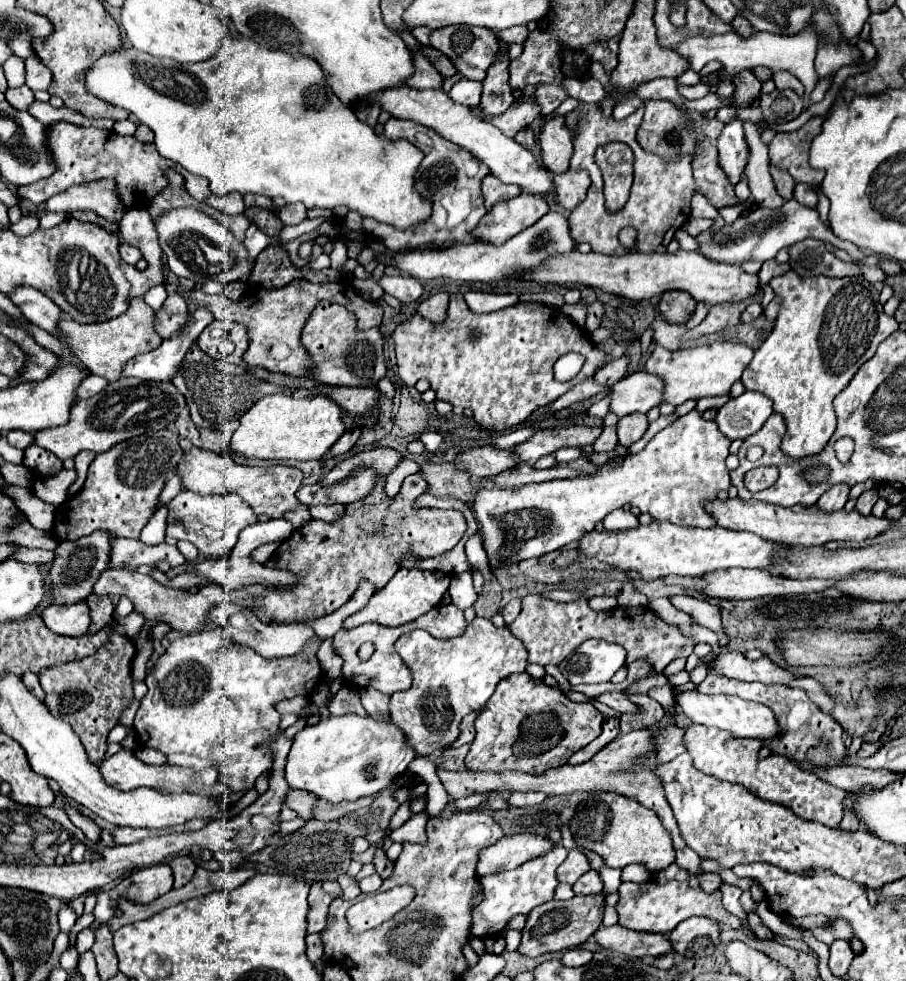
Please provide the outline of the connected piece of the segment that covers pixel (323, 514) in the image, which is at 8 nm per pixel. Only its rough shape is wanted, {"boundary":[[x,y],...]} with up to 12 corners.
{"boundary":[[313,506],[313,518],[335,522],[347,506]]}

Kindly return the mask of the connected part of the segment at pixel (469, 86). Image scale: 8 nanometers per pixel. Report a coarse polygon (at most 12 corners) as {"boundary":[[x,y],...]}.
{"boundary":[[461,78],[449,96],[473,108],[481,100],[481,82]]}

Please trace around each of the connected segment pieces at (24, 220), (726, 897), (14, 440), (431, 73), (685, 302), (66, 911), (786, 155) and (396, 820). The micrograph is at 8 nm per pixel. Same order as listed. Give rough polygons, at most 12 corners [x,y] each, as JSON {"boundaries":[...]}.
{"boundaries":[[[23,214],[17,224],[11,224],[15,234],[23,236],[39,228],[39,218]],[[721,886],[723,906],[740,918],[742,929],[757,938],[747,924],[747,913],[741,908],[741,890],[735,886]],[[23,430],[7,434],[11,446],[25,450],[33,444],[33,434]],[[413,54],[415,72],[411,88],[441,88],[443,76],[421,54]],[[669,290],[657,312],[671,324],[685,324],[697,302],[691,294]],[[68,906],[58,912],[60,929],[68,935],[74,926],[77,915]],[[813,116],[795,132],[777,132],[771,164],[795,182],[817,186],[825,172],[809,166],[809,146],[827,116]],[[411,802],[399,806],[390,821],[390,831],[401,827],[412,816]]]}

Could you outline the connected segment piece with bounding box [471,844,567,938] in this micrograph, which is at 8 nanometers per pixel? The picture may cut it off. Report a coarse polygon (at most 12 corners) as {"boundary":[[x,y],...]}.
{"boundary":[[555,844],[515,870],[480,877],[471,934],[549,902],[567,850]]}

